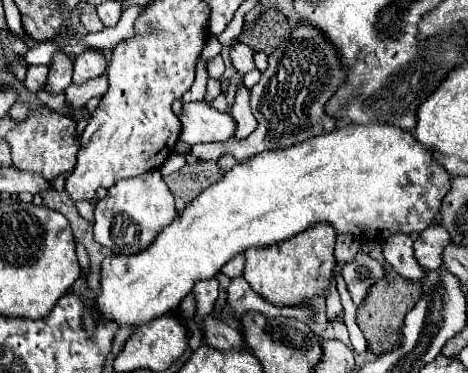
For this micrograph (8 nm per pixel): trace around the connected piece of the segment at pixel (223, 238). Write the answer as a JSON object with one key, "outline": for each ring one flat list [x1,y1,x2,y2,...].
{"outline":[[370,123,370,125,346,125,346,127,338,127,336,131,330,131,330,133,324,133,324,135,318,135,314,139,308,139,306,143,300,143,300,145,294,145,294,147,288,147,288,149,282,149,282,151,268,151,268,153,260,153,256,157,250,157,242,163,238,163,230,173,226,173,216,185,210,185,208,189,204,189,190,205,184,207,184,211,176,217,176,221,172,221,170,225,166,225,166,229,162,229,158,233,158,239,152,241,150,249,144,249,136,255,110,255,102,261,102,269,100,269,100,295,96,297,94,301,94,309,96,309,96,319,98,321,112,321,116,323,118,327,128,327,130,331,138,329,138,325,144,325,144,323,150,323,166,313,172,313,180,307,182,299,192,293,194,285,198,281,204,281,204,279,214,279,222,267,232,261,238,253,244,253,246,249,250,247,270,247,270,245,278,245,280,241,286,241,318,223,328,223,334,227,336,233,344,233,344,235,350,235,354,239,360,239,360,241,374,241,374,239,380,239,382,231,386,229,386,239,394,233,420,233,424,231,426,227,432,225,434,217,440,213,440,203,444,199,444,195,448,193,450,189,450,177,448,173,434,163,434,159,430,157,430,153,414,139,412,133,406,133,404,129,398,129,398,127,392,127,392,125,378,125,378,123]]}

